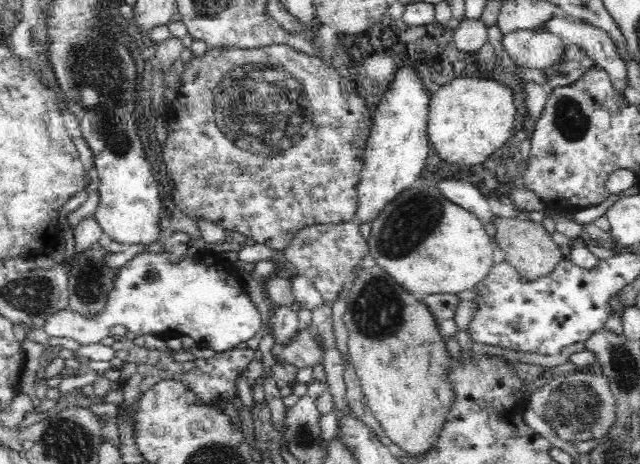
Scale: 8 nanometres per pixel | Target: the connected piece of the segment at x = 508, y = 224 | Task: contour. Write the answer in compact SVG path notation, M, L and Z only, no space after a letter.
M522 215L514 218L496 216L492 220L490 229L497 246L506 254L506 262L518 271L520 278L524 281L533 282L533 280L545 278L565 259L558 244L552 240L540 222L533 222Z

